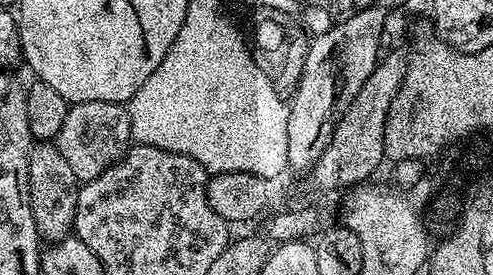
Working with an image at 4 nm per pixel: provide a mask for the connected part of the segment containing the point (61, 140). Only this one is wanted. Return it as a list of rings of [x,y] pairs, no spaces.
[[[78,102],[69,105],[62,132],[58,132],[54,140],[80,184],[102,176],[106,168],[113,166],[128,153],[133,142],[128,107],[119,102]]]

